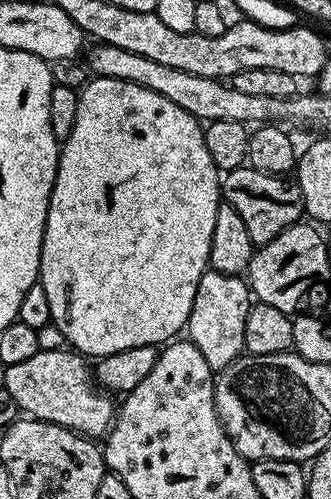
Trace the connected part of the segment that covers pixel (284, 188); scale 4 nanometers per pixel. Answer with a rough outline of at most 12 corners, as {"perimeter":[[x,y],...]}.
{"perimeter":[[245,164],[221,177],[223,201],[265,246],[305,217],[300,185]]}

